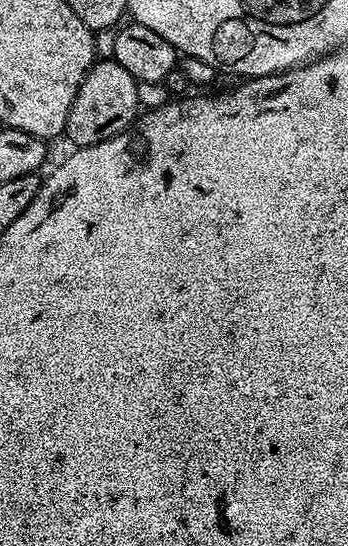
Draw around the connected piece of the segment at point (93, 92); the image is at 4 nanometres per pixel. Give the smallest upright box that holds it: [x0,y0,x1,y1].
[64,60,141,148]

